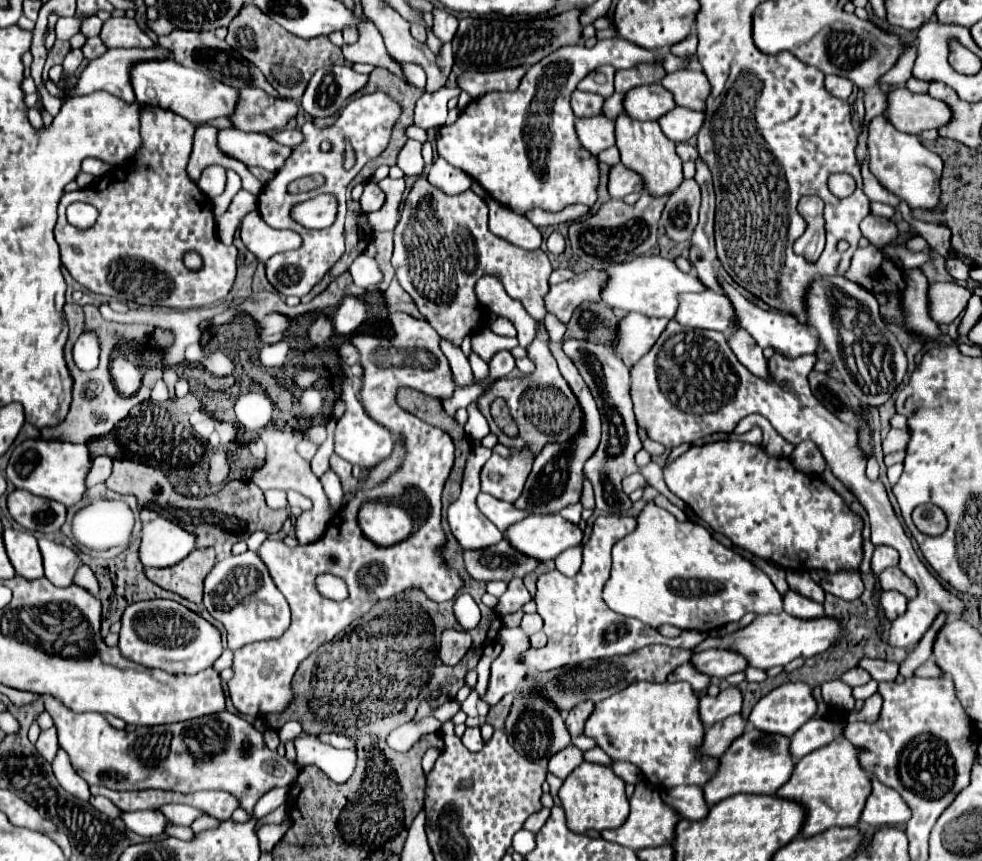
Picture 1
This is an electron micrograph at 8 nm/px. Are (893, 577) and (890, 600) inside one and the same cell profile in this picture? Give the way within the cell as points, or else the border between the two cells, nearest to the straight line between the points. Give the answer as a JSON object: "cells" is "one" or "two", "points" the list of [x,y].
{"cells":"two","points":[[883,590],[899,591],[899,593],[905,595],[905,597],[907,597],[908,600]]}

